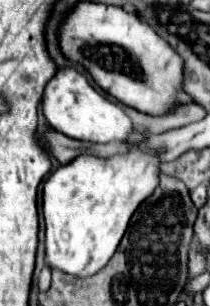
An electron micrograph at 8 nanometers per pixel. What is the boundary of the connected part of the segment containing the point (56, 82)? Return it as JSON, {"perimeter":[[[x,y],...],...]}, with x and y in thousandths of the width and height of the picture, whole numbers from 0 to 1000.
{"perimeter":[[[310,216],[310,222],[271,229],[271,242],[233,261],[214,307],[205,307],[195,353],[205,353],[224,399],[252,412],[252,425],[271,425],[329,451],[395,458],[395,464],[462,464],[462,471],[595,464],[643,431],[624,386],[548,333],[481,314],[414,268],[405,242],[348,216]]]}

